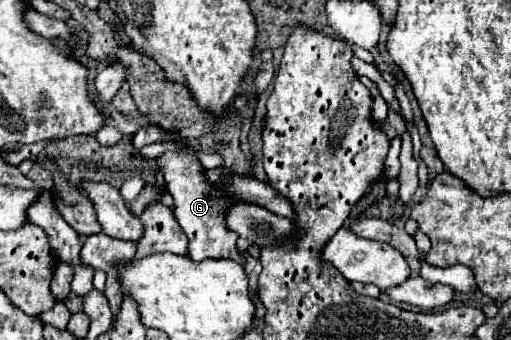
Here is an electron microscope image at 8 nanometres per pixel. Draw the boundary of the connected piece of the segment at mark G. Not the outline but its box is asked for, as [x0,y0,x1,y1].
[159,145,237,261]

